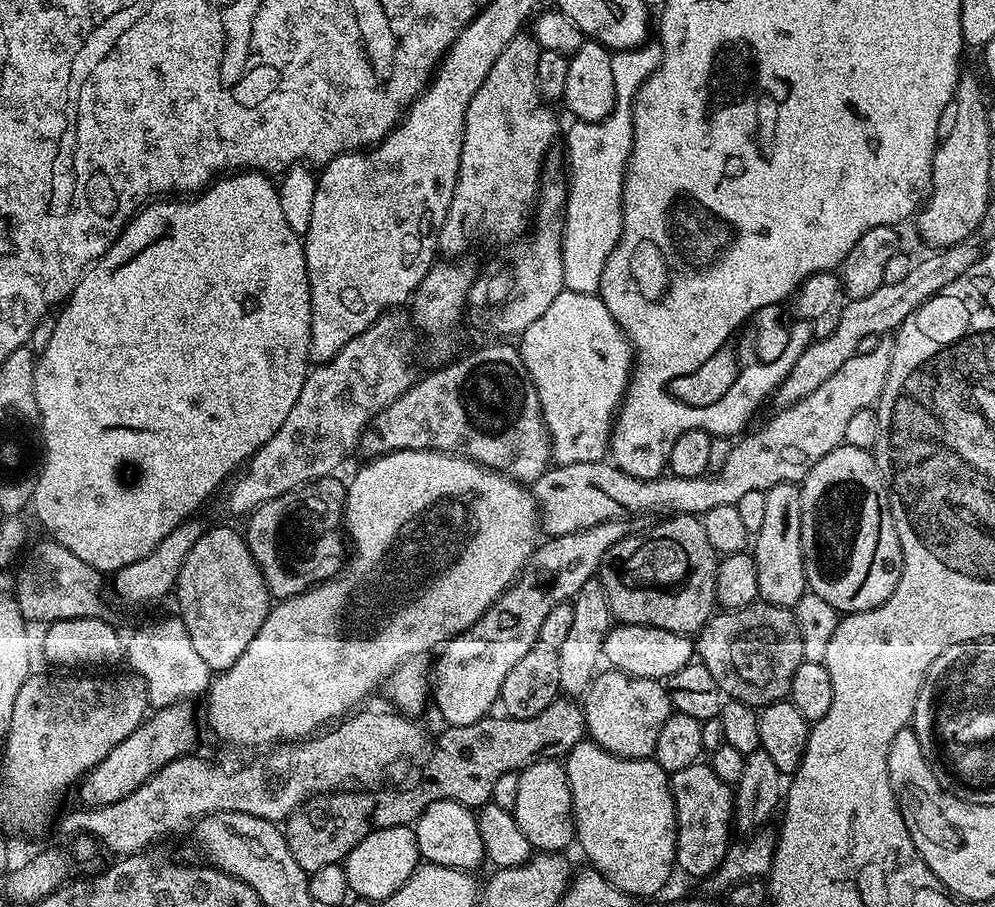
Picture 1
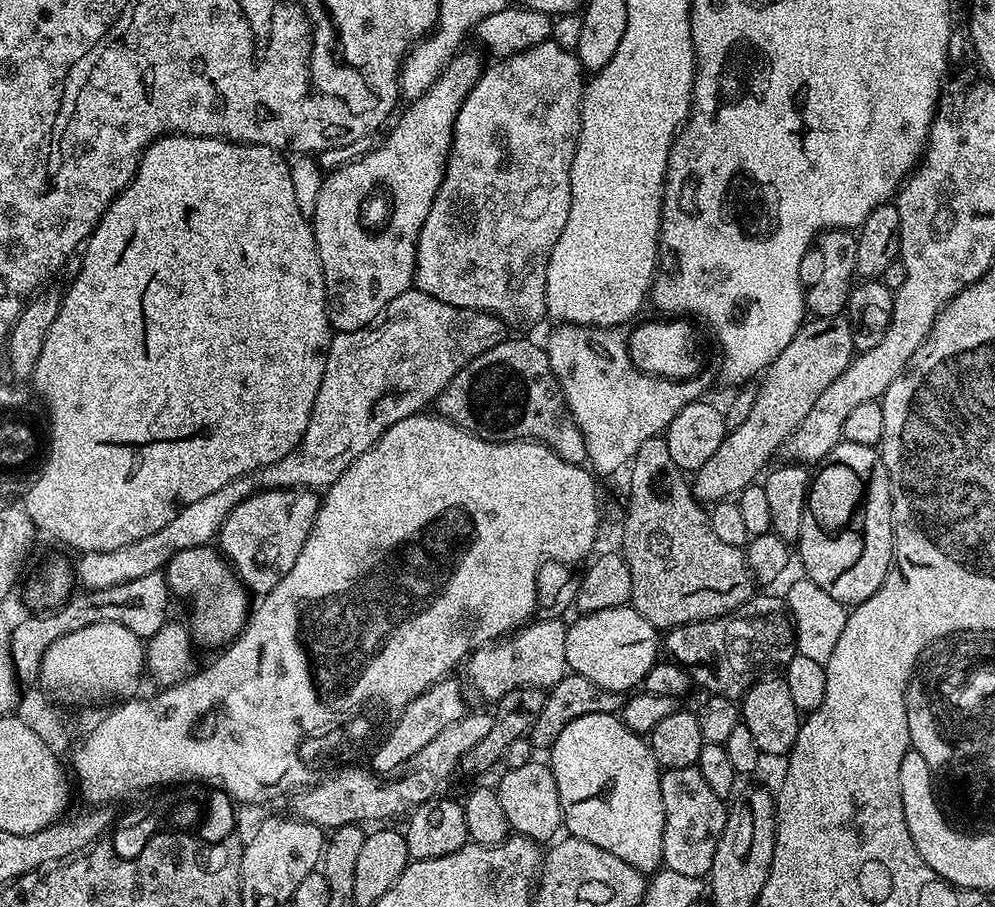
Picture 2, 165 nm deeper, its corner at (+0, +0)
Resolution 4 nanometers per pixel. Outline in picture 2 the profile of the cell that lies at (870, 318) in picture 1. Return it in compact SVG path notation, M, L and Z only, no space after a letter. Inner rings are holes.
M843 315L815 317L801 324L790 346L786 346L786 350L782 350L782 354L778 354L763 373L756 389L756 401L746 422L738 430L729 432L722 446L718 446L707 460L706 466L694 474L690 484L692 495L711 506L721 500L735 498L746 486L757 483L761 473L773 463L772 455L783 449L784 443L798 430L802 418L806 418L814 402L818 402L822 390L842 374L846 362L853 356L852 325Z

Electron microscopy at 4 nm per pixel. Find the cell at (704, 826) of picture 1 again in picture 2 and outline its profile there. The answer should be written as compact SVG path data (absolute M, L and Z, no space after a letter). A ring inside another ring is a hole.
M694 766L666 768L660 774L664 829L662 830L662 864L665 869L683 876L707 877L712 870L714 850L726 826L728 808L725 801L702 779Z

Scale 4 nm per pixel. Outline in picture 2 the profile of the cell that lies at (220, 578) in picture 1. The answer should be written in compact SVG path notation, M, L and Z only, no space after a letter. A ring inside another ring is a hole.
M205 546L195 548L194 550L182 550L170 558L168 567L163 569L164 577L168 579L169 589L180 596L185 596L188 600L196 603L196 609L192 612L192 624L190 631L193 641L197 645L210 644L212 642L222 642L221 644L231 642L244 631L245 624L248 623L250 615L250 592L238 579L233 571L232 565L224 558L215 547Z

